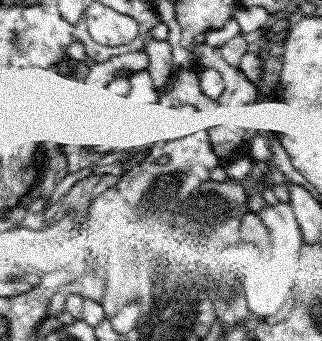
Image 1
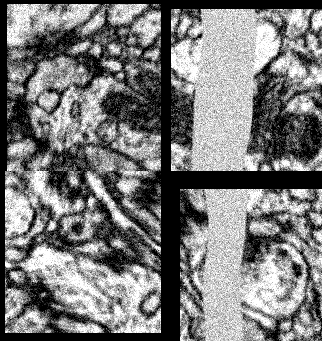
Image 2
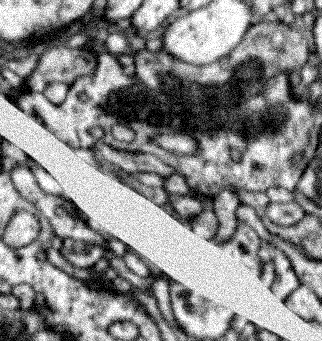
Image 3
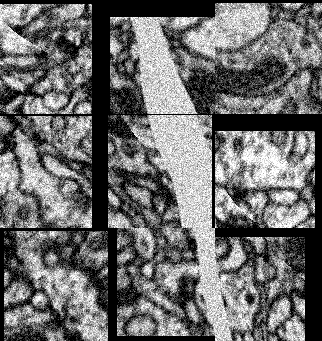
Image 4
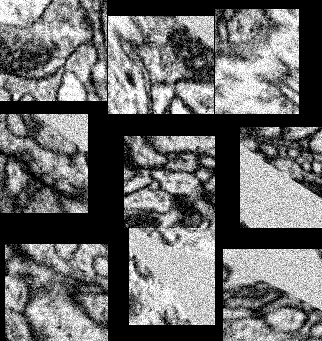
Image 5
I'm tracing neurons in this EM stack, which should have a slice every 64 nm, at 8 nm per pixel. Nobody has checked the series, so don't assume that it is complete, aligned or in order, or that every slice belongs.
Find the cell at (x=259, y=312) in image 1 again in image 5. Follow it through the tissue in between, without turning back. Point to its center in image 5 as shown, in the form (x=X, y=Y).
(x=17, y=0)

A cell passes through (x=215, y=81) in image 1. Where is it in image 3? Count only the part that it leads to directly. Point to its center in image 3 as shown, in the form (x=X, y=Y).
(x=57, y=93)

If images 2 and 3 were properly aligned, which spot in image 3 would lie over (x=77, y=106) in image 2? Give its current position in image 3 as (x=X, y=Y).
(x=86, y=106)

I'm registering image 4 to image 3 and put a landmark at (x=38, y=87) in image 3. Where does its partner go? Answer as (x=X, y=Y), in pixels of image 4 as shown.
(x=42, y=96)

